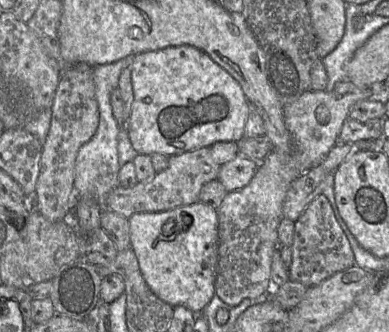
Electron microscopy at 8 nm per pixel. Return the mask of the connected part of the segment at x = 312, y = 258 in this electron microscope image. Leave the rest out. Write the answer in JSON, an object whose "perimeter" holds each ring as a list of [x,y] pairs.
{"perimeter":[[[321,193],[315,197],[295,221],[292,260],[289,280],[311,287],[321,283],[336,272],[355,264],[349,241],[338,224],[330,202]]]}

